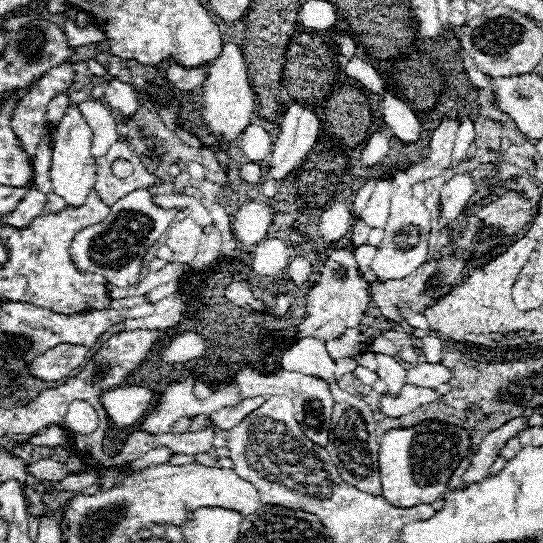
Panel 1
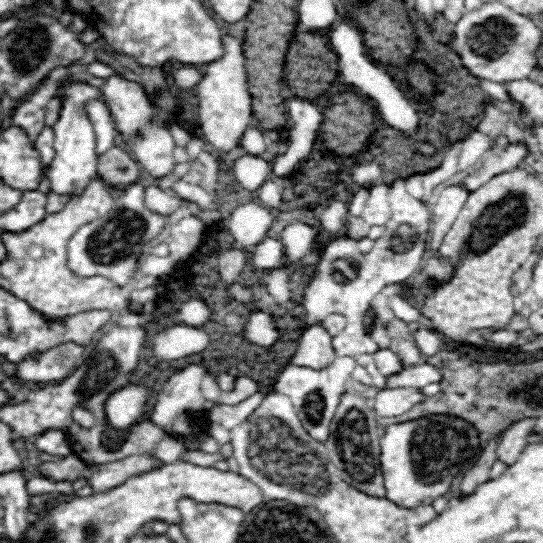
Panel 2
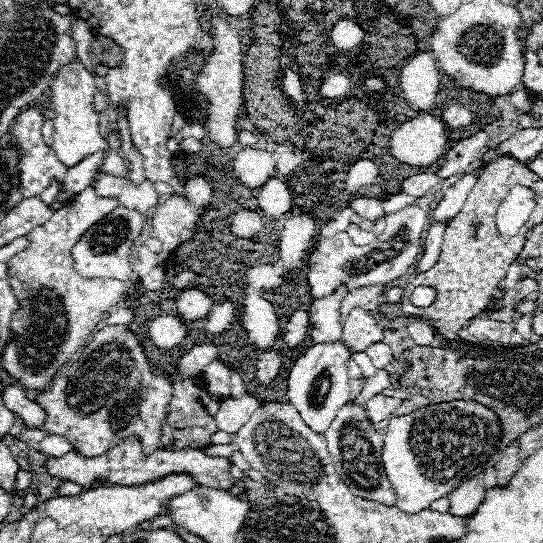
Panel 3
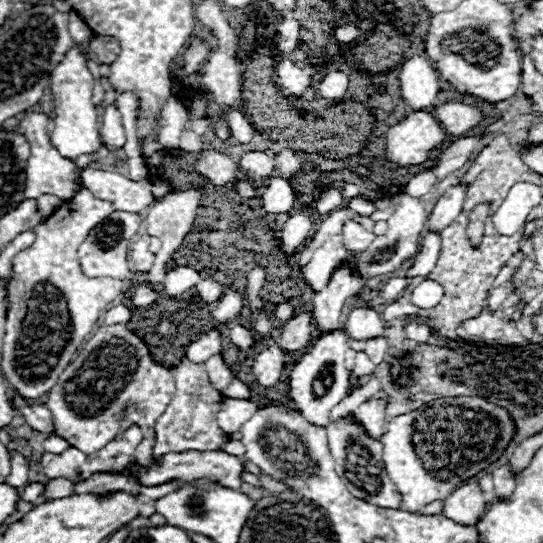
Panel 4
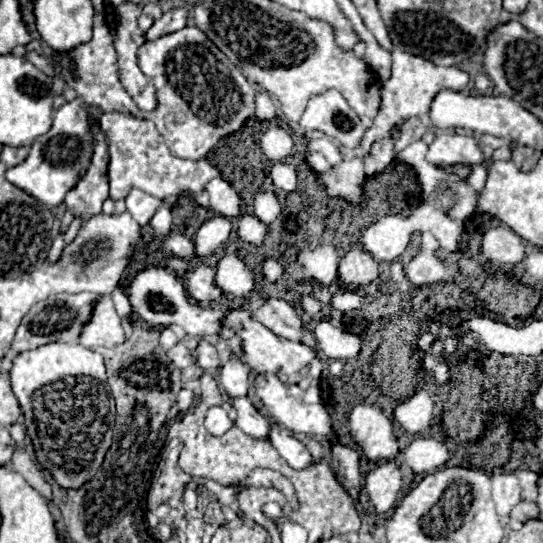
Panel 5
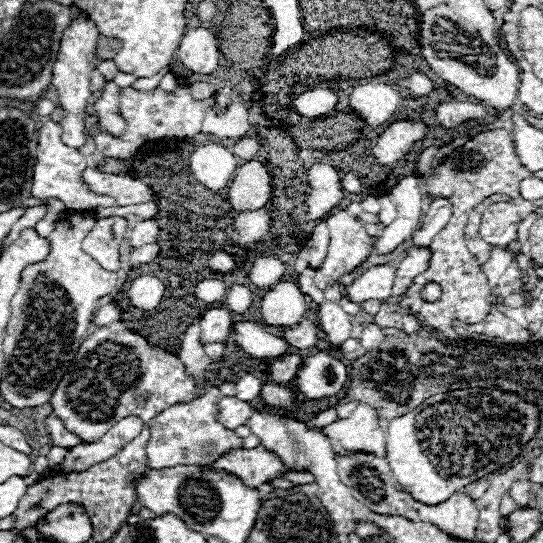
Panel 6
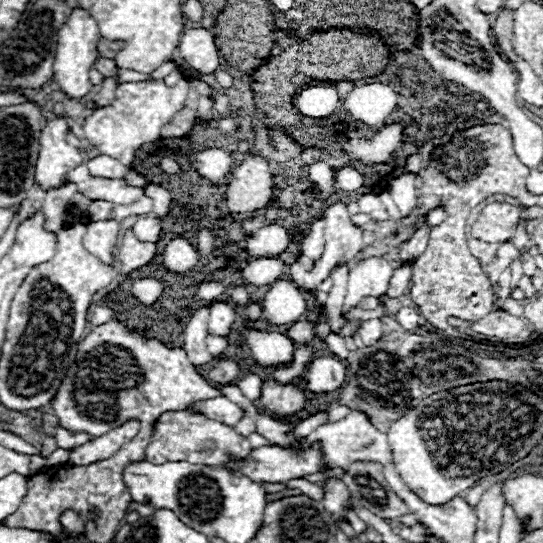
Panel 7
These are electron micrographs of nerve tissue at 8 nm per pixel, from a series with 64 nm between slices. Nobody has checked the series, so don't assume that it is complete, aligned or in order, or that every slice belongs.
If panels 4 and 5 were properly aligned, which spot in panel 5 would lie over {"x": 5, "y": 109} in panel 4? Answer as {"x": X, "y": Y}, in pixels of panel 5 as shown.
{"x": 487, "y": 46}

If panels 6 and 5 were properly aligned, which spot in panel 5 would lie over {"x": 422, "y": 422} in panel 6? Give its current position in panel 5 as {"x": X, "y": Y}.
{"x": 92, "y": 386}

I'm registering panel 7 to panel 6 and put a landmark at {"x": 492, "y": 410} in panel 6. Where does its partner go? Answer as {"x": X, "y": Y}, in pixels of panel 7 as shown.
{"x": 492, "y": 410}

